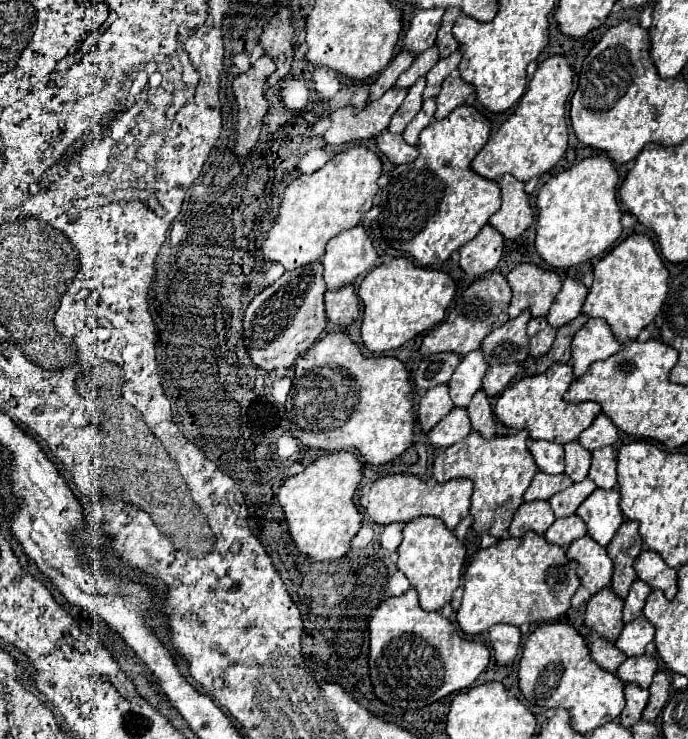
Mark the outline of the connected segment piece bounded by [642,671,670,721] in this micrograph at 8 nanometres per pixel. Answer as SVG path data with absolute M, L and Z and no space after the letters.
M658 671L654 675L654 679L652 679L652 685L648 687L650 699L648 699L648 705L646 705L644 713L642 713L644 721L654 721L660 715L660 711L662 711L666 699L668 699L668 689L670 689L668 675L662 673L662 671Z

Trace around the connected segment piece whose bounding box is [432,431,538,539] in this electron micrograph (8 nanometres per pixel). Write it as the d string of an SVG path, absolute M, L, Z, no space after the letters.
M524 431L492 439L484 439L478 433L470 433L464 439L462 447L460 443L456 443L444 449L434 459L432 477L436 483L446 483L452 479L470 479L474 483L470 505L472 531L478 537L492 535L494 539L502 539L512 523L516 509L522 505L524 491L528 489L536 471L536 463L528 451L528 435L524 435Z

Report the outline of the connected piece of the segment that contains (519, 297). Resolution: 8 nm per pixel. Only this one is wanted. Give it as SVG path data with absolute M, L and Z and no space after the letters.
M532 263L516 265L506 279L512 289L512 319L522 311L530 311L530 317L546 317L556 293L562 287L562 279L558 277L558 273L540 269Z

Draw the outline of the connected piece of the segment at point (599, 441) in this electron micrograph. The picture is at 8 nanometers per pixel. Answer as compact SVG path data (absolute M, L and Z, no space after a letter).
M600 413L600 415L594 419L594 423L592 423L586 431L580 433L580 441L578 441L578 443L580 443L584 449L594 451L594 449L598 449L598 447L606 447L606 445L616 443L616 439L618 439L618 429L616 429L616 425L614 425L604 413Z

